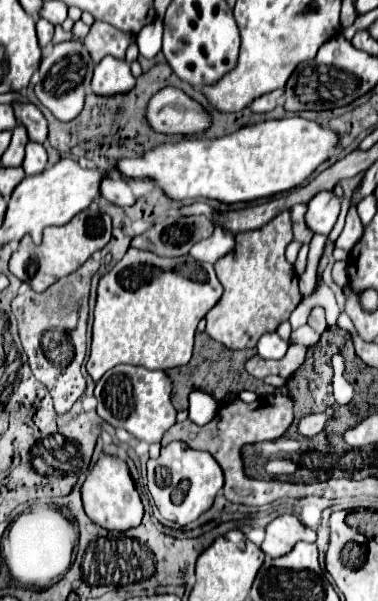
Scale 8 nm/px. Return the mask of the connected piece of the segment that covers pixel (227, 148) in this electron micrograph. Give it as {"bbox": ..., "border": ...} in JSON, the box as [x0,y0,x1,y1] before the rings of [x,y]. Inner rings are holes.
{"bbox":[114,114,336,203],"border":[[[298,114],[278,121],[264,121],[256,125],[248,125],[238,129],[232,135],[216,137],[216,139],[184,139],[178,143],[156,145],[138,157],[124,157],[114,163],[116,171],[130,179],[150,177],[166,197],[174,201],[184,199],[214,199],[220,203],[244,203],[262,197],[270,197],[276,193],[284,193],[304,183],[304,179],[324,161],[328,161],[330,153],[336,149],[336,133],[320,127],[316,121],[302,119]]]}

